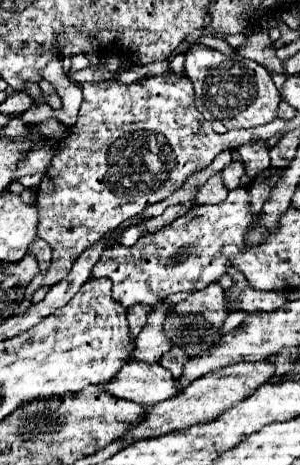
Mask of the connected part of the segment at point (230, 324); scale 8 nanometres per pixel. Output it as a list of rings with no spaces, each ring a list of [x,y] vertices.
[[[235,311],[235,315],[229,315],[227,319],[225,319],[225,323],[223,323],[223,327],[221,327],[221,333],[229,333],[237,327],[237,323],[241,323],[243,321],[243,317],[245,317],[247,313],[245,311]]]

